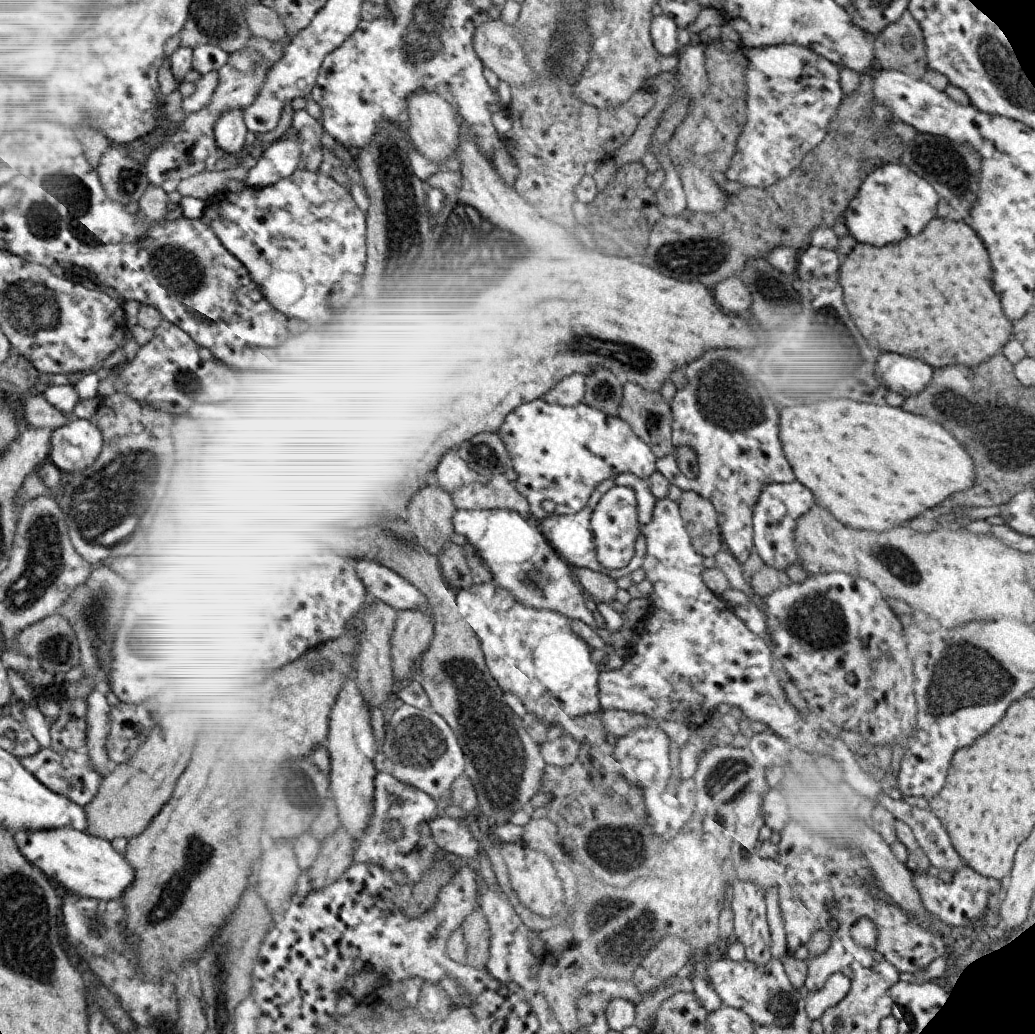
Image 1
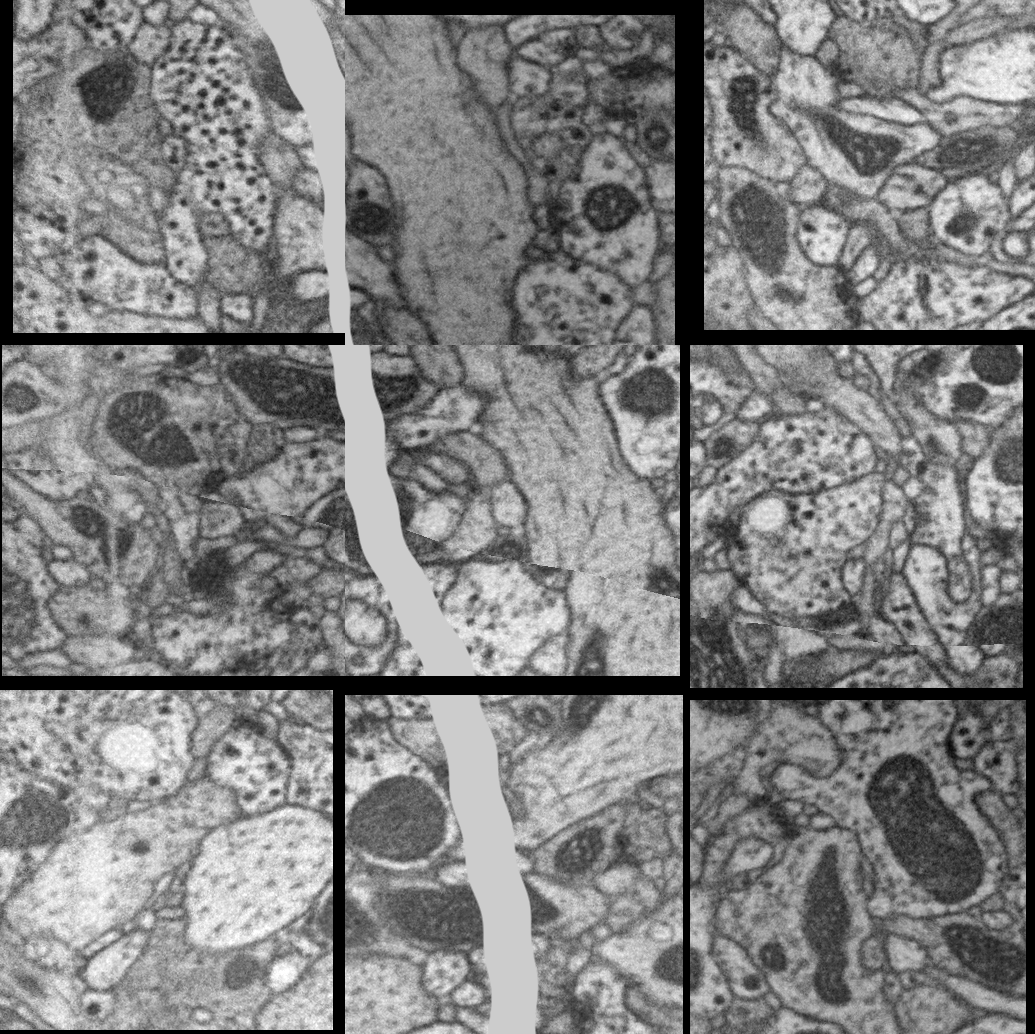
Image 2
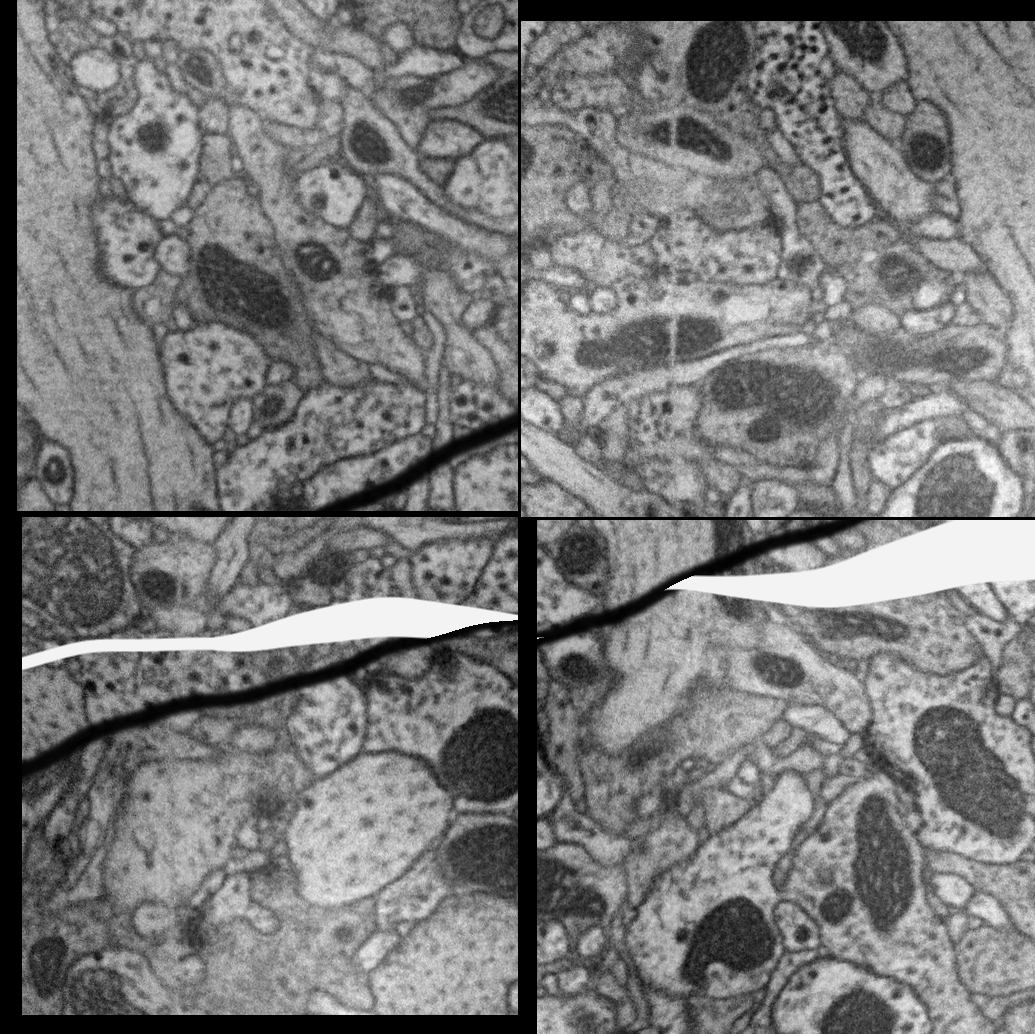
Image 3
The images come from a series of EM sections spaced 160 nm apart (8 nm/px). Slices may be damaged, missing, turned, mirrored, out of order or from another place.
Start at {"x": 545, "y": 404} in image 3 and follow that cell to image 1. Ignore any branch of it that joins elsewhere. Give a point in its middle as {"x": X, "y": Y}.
{"x": 728, "y": 1026}

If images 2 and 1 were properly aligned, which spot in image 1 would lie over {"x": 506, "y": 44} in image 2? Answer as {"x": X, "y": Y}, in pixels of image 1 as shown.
{"x": 89, "y": 814}

